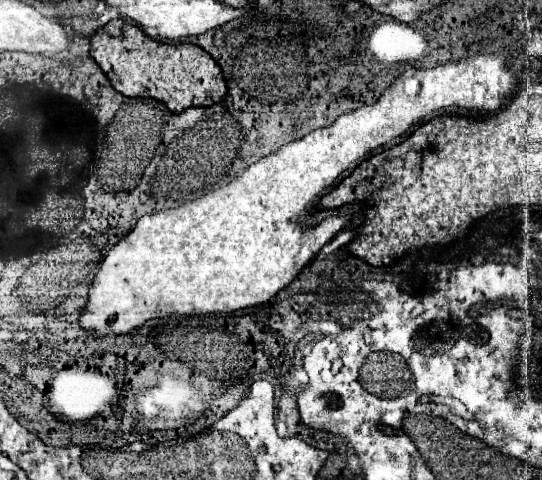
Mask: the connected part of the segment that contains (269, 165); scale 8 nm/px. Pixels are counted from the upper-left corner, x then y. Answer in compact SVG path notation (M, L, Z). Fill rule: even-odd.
M508 50L492 56L472 56L468 60L436 66L430 70L416 70L406 64L402 76L382 94L378 102L340 116L336 124L310 132L304 136L304 140L286 144L280 152L262 158L258 164L252 164L228 186L202 196L200 200L192 200L180 208L142 216L102 260L88 292L88 304L80 314L80 328L90 330L94 338L104 338L110 334L124 336L136 332L140 326L144 326L146 320L164 318L176 312L180 316L234 312L268 302L276 292L286 288L298 276L298 272L308 266L314 254L320 252L320 248L348 224L348 216L332 214L312 230L302 230L298 226L300 212L304 212L312 200L330 188L342 172L382 144L402 136L410 126L418 124L422 118L440 108L456 106L464 110L498 110L506 94L518 82L520 76L508 70Z

